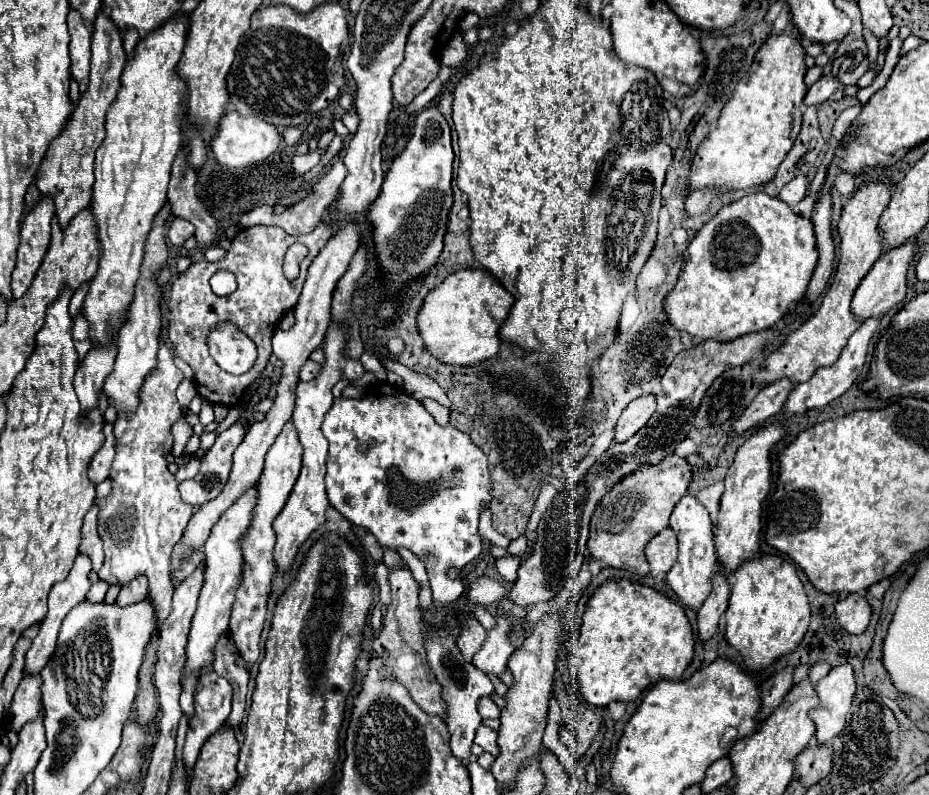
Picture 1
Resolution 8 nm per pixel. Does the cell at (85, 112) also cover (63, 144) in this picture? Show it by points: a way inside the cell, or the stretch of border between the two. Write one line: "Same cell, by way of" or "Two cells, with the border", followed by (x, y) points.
Same cell, by way of (74, 125)

